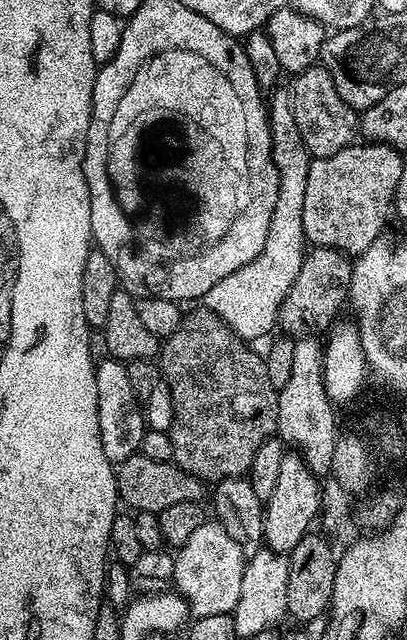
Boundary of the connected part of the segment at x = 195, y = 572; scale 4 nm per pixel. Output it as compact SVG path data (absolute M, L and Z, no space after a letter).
M205 520L175 554L174 589L187 601L187 609L195 618L231 614L241 600L241 576L245 559L241 544L229 536L218 520Z

